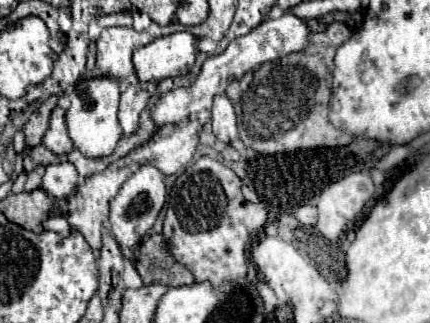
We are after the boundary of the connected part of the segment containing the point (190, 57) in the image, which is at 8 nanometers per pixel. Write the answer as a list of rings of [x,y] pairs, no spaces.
[[[172,33],[134,51],[134,69],[138,81],[160,81],[186,75],[196,57],[196,37],[190,33]]]

